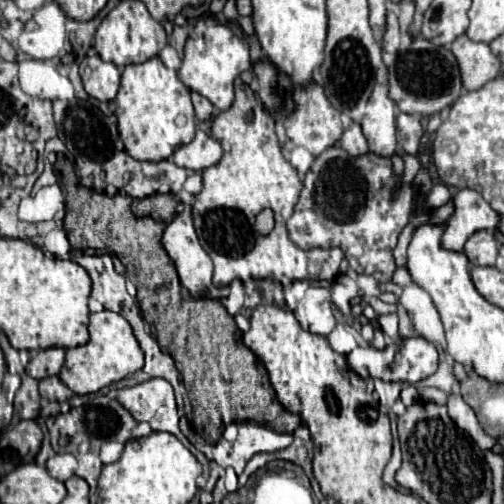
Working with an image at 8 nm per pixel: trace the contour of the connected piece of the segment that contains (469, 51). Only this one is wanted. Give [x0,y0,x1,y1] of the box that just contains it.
[452,34,500,90]

